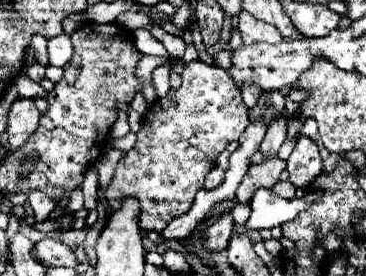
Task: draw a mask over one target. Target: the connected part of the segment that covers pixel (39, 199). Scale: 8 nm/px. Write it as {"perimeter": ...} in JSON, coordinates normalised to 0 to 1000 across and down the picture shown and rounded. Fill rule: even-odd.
{"perimeter":[[[112,692],[79,699],[79,707],[74,707],[74,728],[79,728],[79,743],[85,743],[85,757],[90,761],[90,786],[96,786],[101,801],[134,793],[139,764],[156,757],[156,728],[145,728],[139,714],[131,714]]]}

